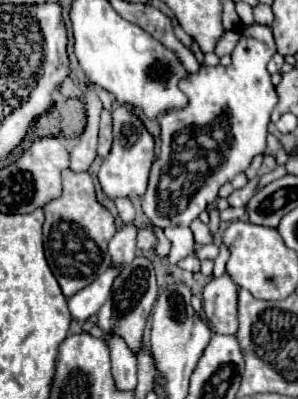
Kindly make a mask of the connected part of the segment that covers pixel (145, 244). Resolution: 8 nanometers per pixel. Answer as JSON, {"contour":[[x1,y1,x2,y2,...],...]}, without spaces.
{"contour":[[139,228,139,230,137,230,137,246,139,246,143,252,147,252,149,248,153,248,155,242,157,242,157,238,153,236,151,230,145,230,145,228]]}

